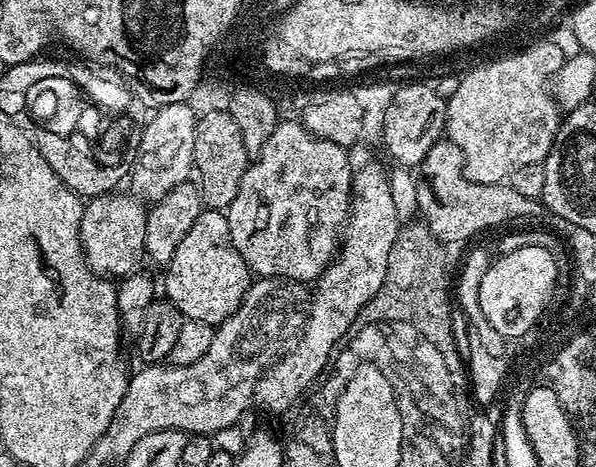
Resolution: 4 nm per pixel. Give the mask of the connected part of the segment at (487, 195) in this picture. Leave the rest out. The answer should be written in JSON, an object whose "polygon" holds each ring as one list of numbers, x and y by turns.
{"polygon":[[441,138,434,142,434,146,430,146,430,154,426,154,422,171,429,193,426,190,418,192,418,212,423,223,445,246,460,244,507,220,516,220,524,215,532,216,538,208,537,201,522,198,522,194,515,193,506,182,484,185,482,182,471,181,464,173,462,150,447,138]]}

